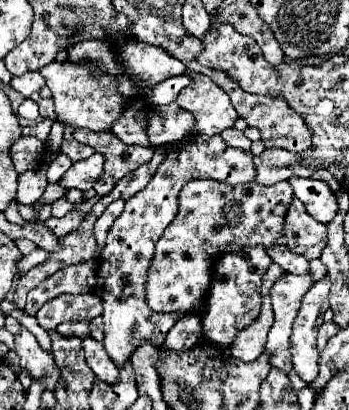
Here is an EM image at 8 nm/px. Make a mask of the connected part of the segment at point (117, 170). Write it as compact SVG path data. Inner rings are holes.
M76 129L74 139L84 145L94 147L98 153L106 157L106 169L94 185L98 195L108 195L124 175L138 169L142 163L148 163L154 153L152 147L126 145L118 141L118 137L114 137L114 133L110 131L94 133L90 129Z

